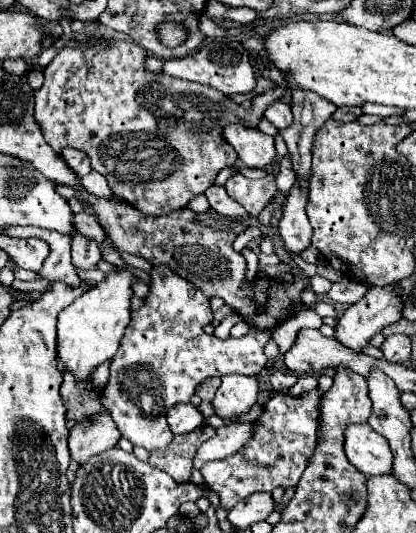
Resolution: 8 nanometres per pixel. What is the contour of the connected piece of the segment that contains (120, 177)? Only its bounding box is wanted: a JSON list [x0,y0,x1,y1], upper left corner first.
[35,40,289,216]

